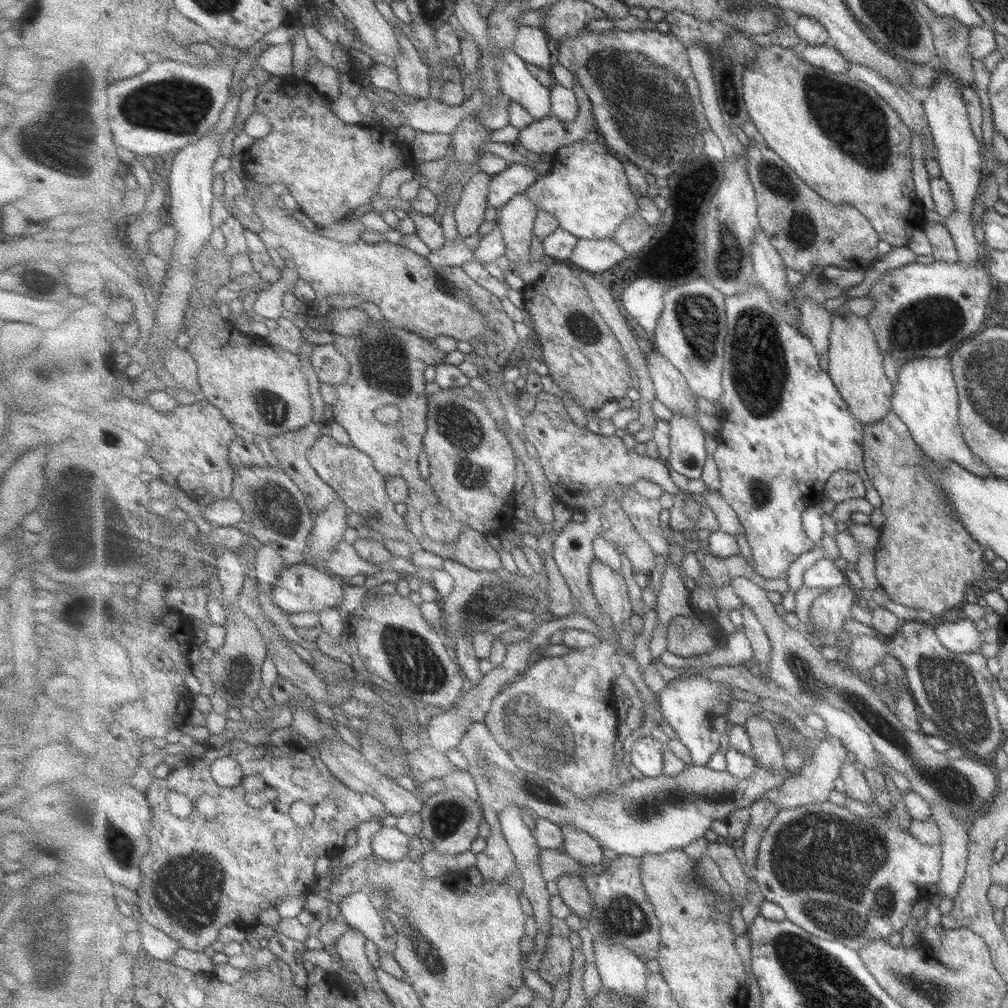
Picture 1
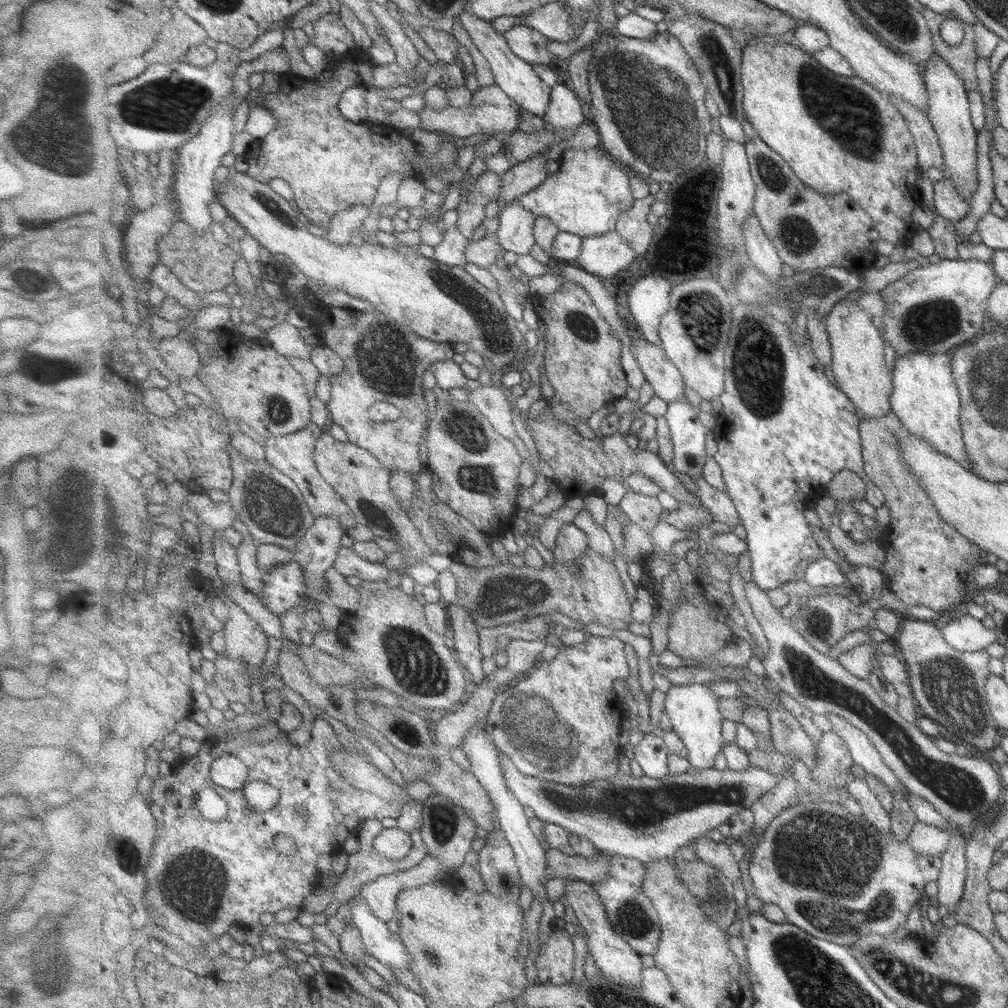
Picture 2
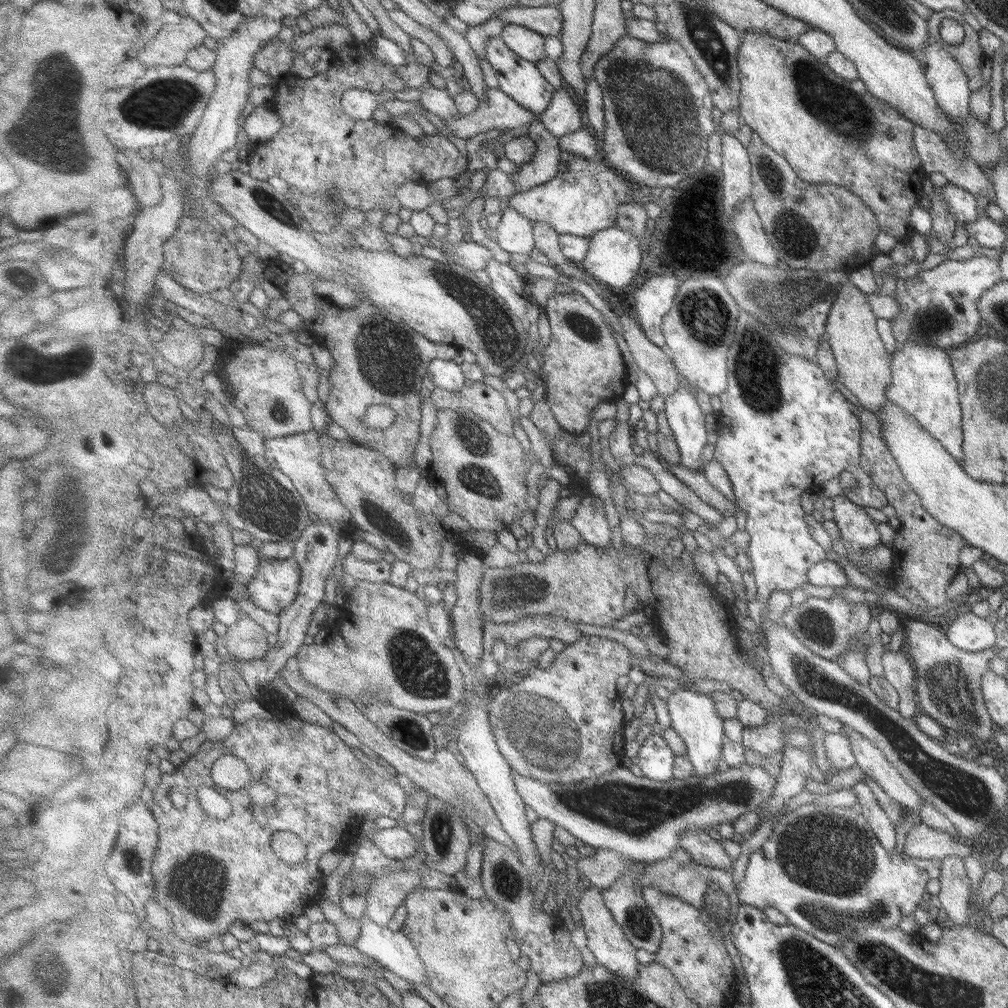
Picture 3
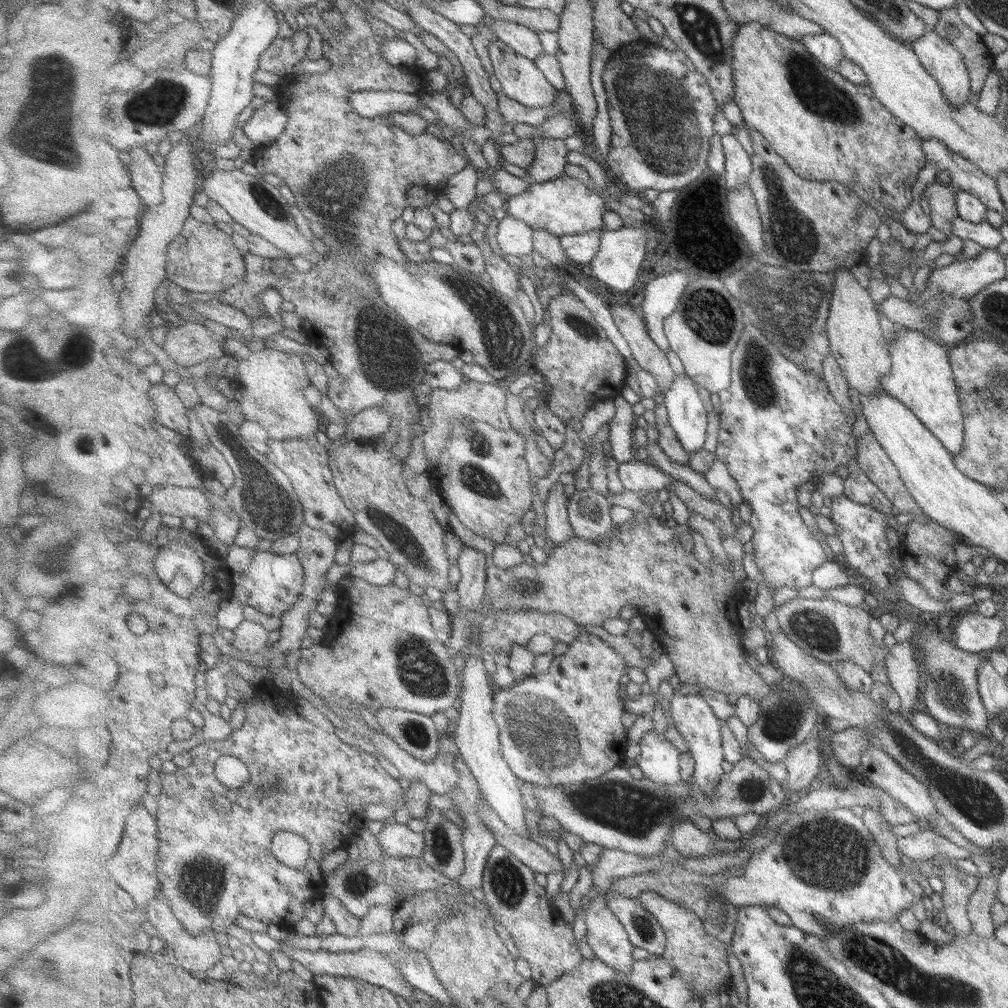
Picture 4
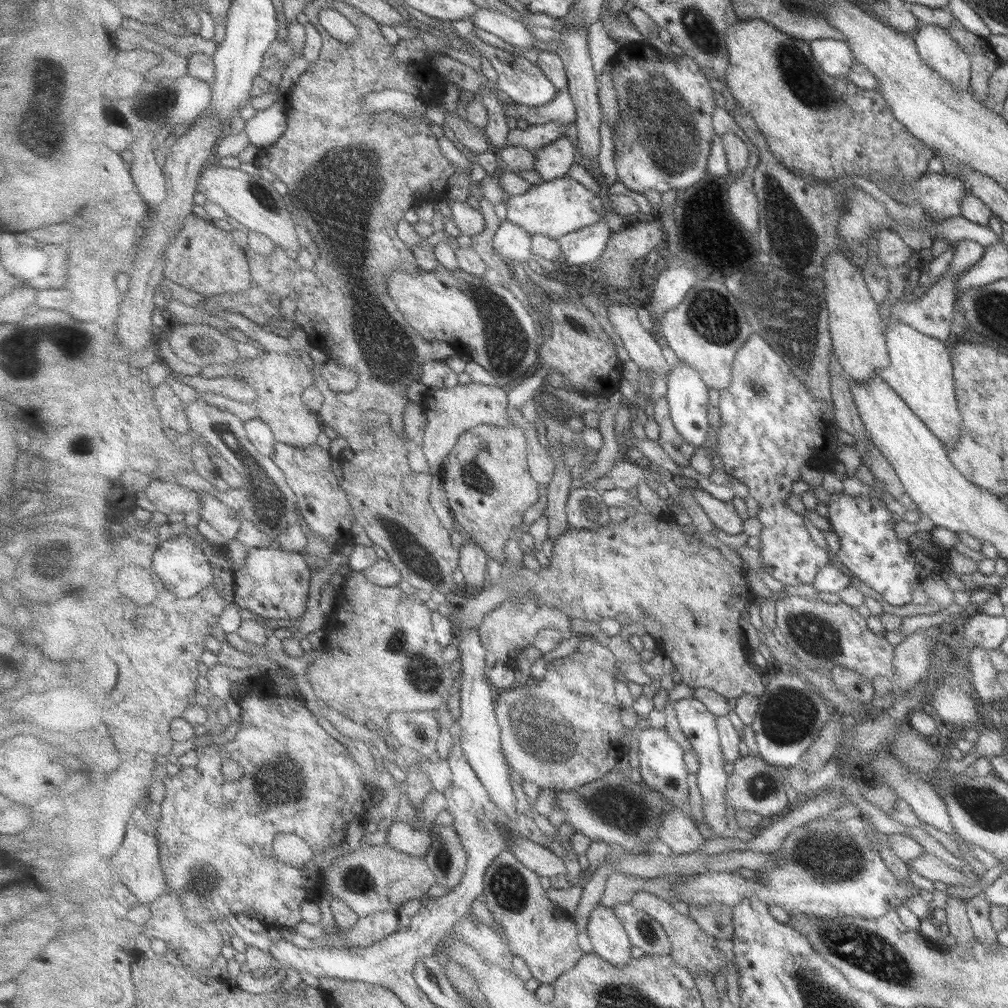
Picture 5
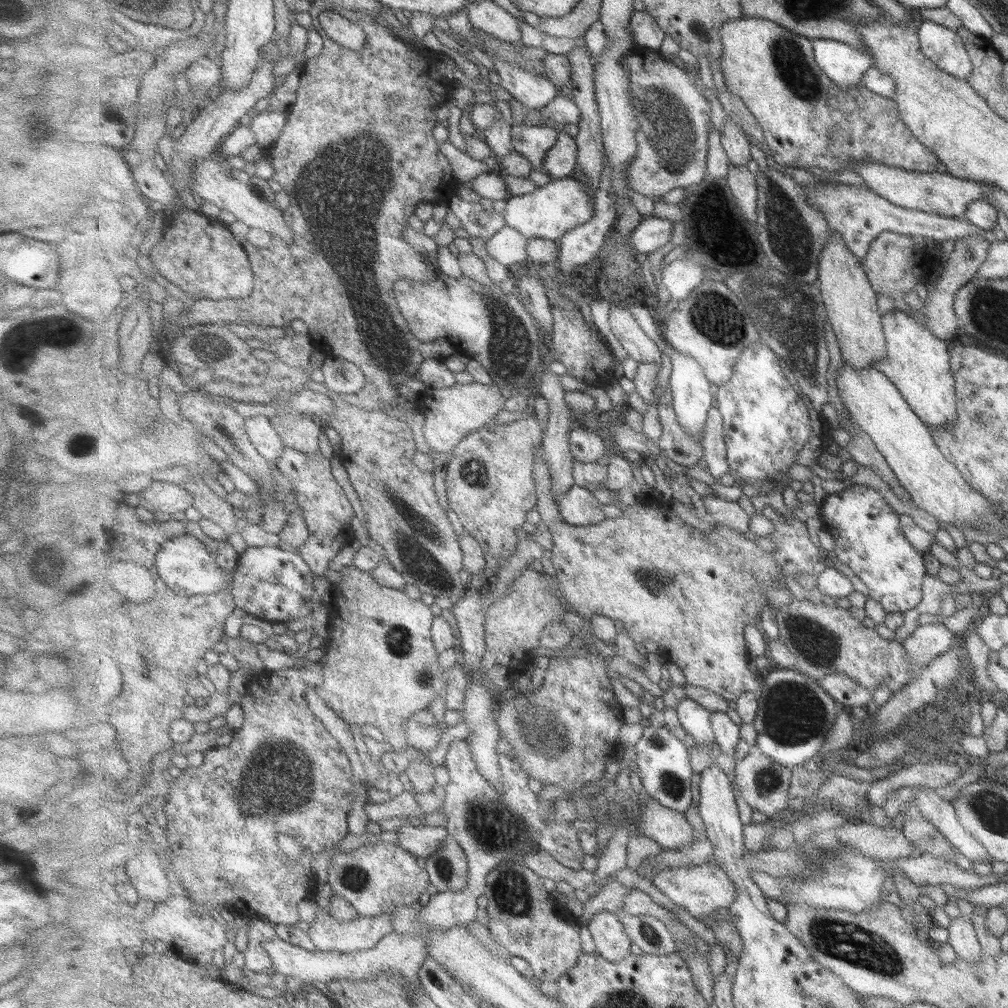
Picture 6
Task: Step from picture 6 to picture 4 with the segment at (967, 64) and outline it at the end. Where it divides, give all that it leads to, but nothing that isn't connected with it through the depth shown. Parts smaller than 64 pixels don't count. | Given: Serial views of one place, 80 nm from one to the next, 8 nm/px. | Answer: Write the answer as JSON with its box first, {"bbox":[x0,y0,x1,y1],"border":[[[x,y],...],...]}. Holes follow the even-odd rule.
{"bbox":[913,29,974,105],"border":[[[929,29],[913,45],[921,63],[938,80],[945,97],[956,105],[974,101],[970,69],[964,54],[951,40]]]}

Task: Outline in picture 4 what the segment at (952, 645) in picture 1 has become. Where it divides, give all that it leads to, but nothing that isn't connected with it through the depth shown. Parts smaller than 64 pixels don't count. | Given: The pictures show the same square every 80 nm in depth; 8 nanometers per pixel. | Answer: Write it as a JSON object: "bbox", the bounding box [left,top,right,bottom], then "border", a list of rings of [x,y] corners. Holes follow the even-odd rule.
{"bbox":[953,611,1004,654],"border":[[[975,611],[959,615],[953,626],[956,646],[973,654],[998,646],[999,634],[1004,627],[1003,619],[986,617]]]}

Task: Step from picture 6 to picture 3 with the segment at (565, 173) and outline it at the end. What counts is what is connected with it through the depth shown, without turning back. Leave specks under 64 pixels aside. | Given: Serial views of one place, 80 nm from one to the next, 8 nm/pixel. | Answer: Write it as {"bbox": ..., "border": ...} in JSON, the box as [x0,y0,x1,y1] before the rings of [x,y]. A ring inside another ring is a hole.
{"bbox":[511,119,562,193],"border":[[[540,119],[527,125],[527,128],[529,136],[536,142],[538,150],[533,160],[518,167],[518,171],[511,174],[519,193],[550,182],[560,173],[559,166],[562,162],[560,140],[544,128]]]}

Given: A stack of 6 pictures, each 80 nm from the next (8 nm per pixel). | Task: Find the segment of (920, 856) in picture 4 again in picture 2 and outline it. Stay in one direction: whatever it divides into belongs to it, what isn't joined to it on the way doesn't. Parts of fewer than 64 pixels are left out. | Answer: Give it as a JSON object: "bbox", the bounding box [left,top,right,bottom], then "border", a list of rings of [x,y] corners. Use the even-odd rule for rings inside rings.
{"bbox":[907,821,949,857],"border":[[[917,821],[907,839],[915,853],[923,856],[942,857],[949,845],[949,832],[941,827],[933,827]]]}

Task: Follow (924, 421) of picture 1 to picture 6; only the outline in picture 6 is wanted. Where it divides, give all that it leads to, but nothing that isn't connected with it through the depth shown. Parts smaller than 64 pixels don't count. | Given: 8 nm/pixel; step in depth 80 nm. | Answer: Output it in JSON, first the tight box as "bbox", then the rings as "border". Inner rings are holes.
{"bbox":[874,308,959,429],"border":[[[895,308],[882,318],[887,358],[879,360],[874,368],[897,386],[911,408],[931,428],[940,429],[947,424],[957,424],[959,414],[956,382],[951,369],[951,351],[947,344],[901,310]]]}

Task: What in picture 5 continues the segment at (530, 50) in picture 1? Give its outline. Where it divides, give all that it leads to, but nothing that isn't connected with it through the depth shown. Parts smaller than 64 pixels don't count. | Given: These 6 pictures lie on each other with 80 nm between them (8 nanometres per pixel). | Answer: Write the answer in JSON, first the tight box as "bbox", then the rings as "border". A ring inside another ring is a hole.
{"bbox":[472,9,536,50],"border":[[[479,9],[472,18],[472,24],[481,30],[495,34],[501,40],[521,50],[536,48],[534,35],[525,22],[511,18],[502,12],[493,9]]]}

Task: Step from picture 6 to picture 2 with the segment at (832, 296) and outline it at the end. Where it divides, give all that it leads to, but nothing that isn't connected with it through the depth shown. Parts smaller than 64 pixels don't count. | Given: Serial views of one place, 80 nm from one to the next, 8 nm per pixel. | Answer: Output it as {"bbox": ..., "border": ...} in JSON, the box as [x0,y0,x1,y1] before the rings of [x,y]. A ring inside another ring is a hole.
{"bbox":[827,298,894,418],"border":[[[843,298],[827,316],[831,352],[832,372],[836,384],[850,396],[858,408],[858,416],[879,418],[893,412],[890,396],[894,390],[894,377],[886,362],[886,340],[874,323],[870,313],[859,308],[856,300]]]}

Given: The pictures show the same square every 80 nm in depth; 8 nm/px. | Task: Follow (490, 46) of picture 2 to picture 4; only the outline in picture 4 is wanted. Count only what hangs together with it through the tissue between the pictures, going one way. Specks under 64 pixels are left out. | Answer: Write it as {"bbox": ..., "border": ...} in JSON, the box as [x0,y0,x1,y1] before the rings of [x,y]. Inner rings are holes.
{"bbox":[487,39,559,108],"border":[[[498,39],[489,44],[487,49],[494,74],[501,84],[501,93],[529,108],[551,106],[558,99],[559,91],[547,80],[534,60],[518,55],[511,47]]]}

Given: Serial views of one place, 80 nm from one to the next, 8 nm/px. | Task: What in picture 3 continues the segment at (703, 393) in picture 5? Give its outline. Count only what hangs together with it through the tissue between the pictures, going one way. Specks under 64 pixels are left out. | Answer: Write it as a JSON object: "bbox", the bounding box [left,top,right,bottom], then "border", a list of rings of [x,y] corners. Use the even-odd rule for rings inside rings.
{"bbox":[664,386,707,470],"border":[[[681,386],[673,395],[665,398],[664,411],[675,442],[682,452],[681,465],[700,470],[703,450],[707,445],[707,420],[697,398]]]}

